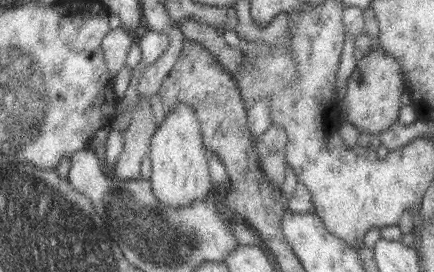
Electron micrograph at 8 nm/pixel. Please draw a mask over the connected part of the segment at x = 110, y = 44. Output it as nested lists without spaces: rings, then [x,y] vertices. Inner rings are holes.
[[[117,26],[117,28],[110,29],[107,34],[101,38],[100,48],[103,52],[103,62],[107,68],[107,74],[115,76],[115,73],[125,66],[127,57],[127,50],[133,43],[132,34],[127,30]]]

